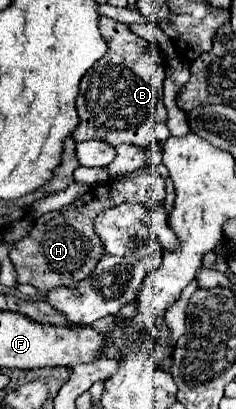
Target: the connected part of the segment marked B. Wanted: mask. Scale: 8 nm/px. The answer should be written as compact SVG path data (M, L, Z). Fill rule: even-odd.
M101 16L99 30L109 46L109 52L83 76L83 86L77 96L81 122L73 132L73 138L75 142L95 138L111 146L125 142L141 148L155 148L153 124L167 122L167 110L163 106L165 66L147 52L149 42L135 36L127 24Z

